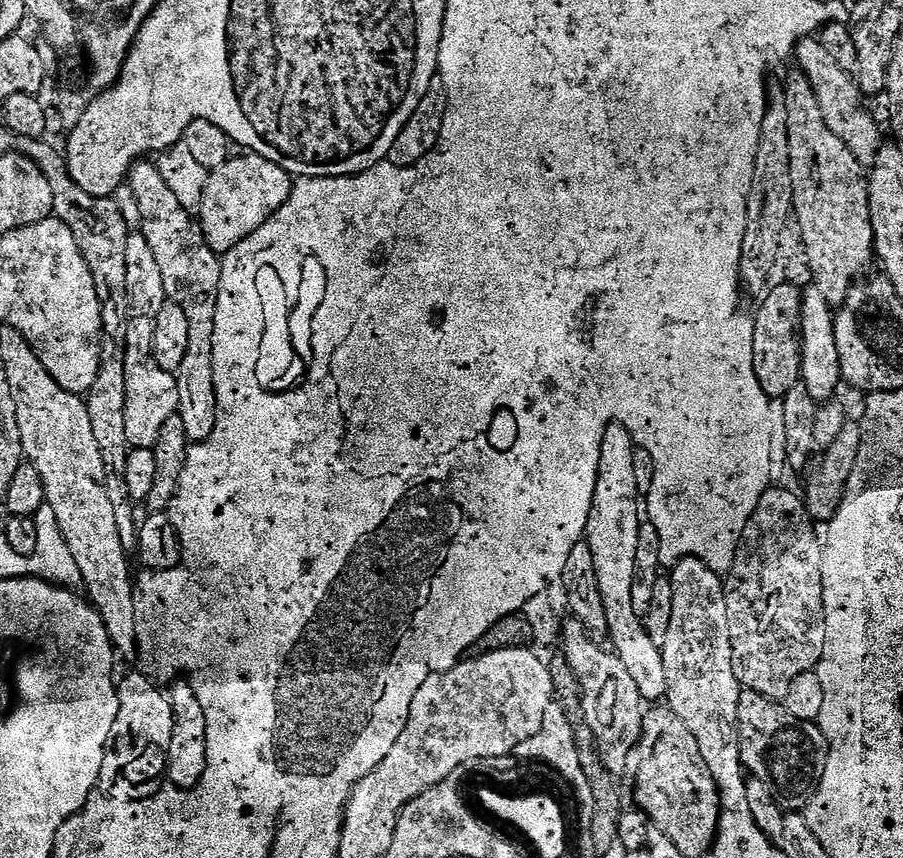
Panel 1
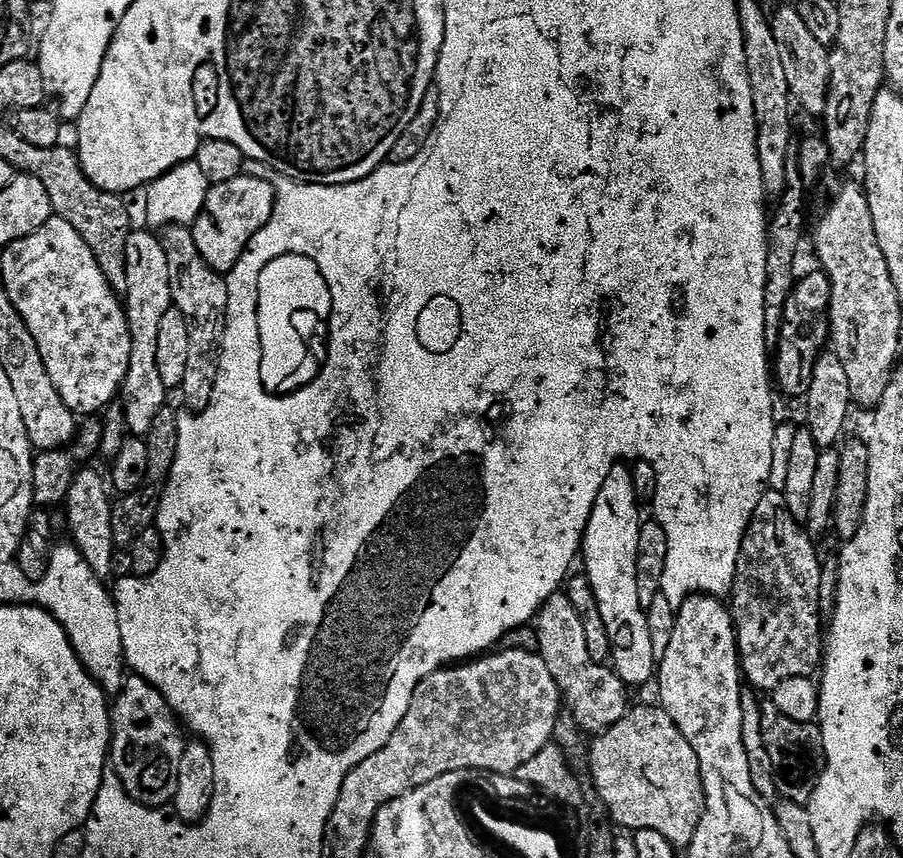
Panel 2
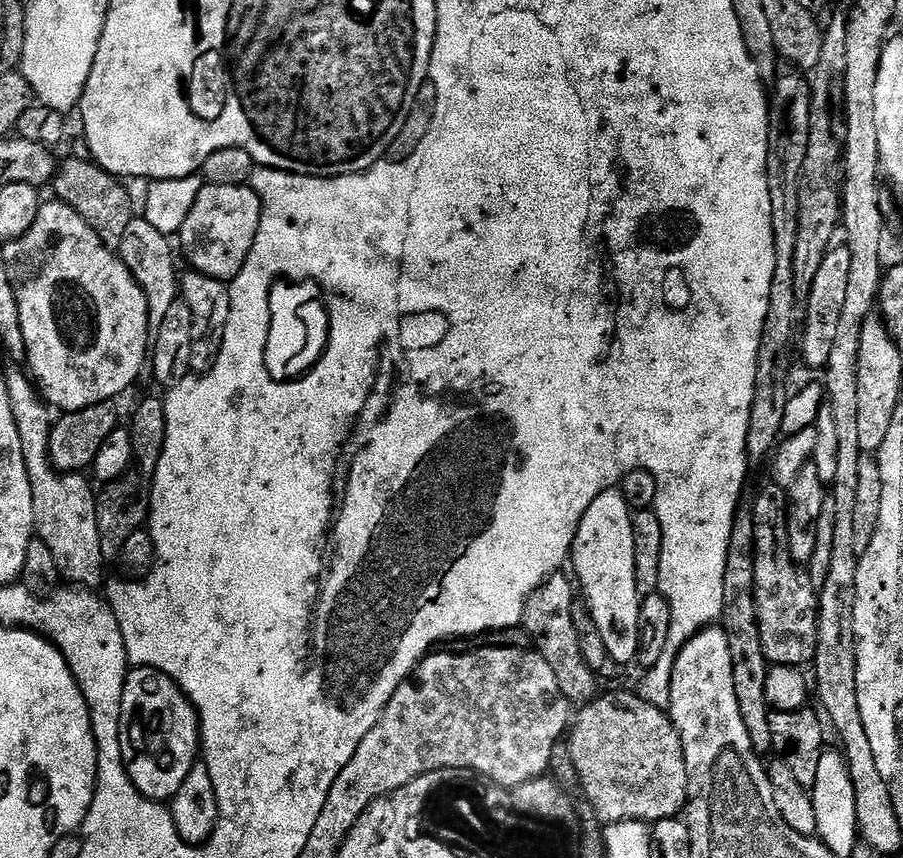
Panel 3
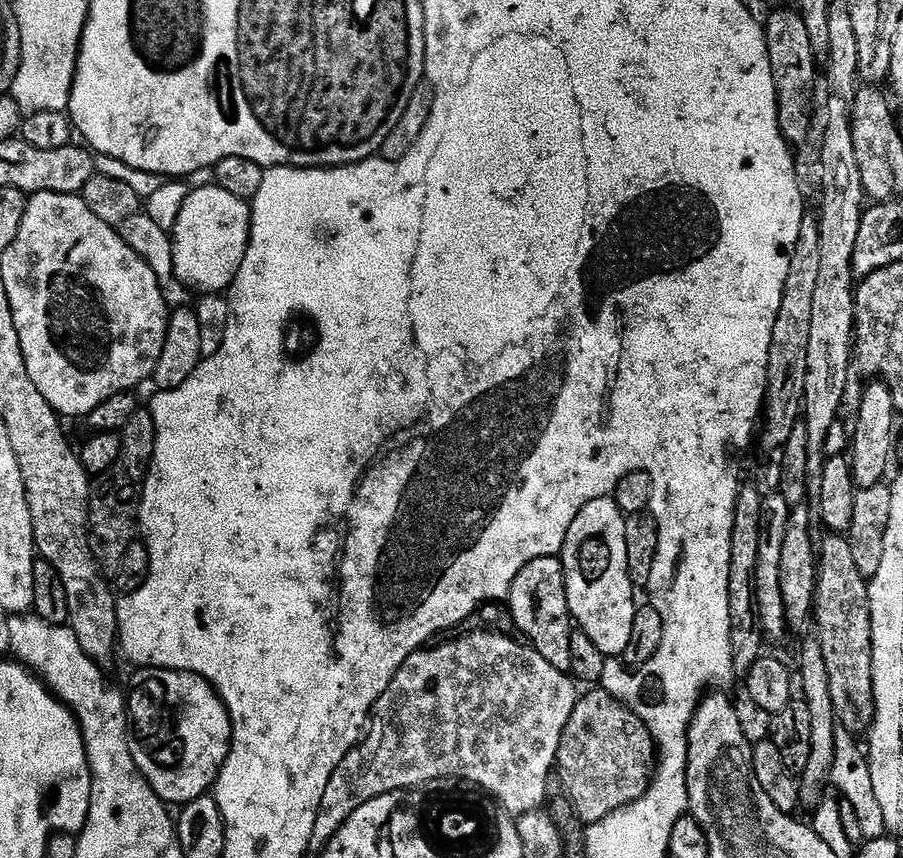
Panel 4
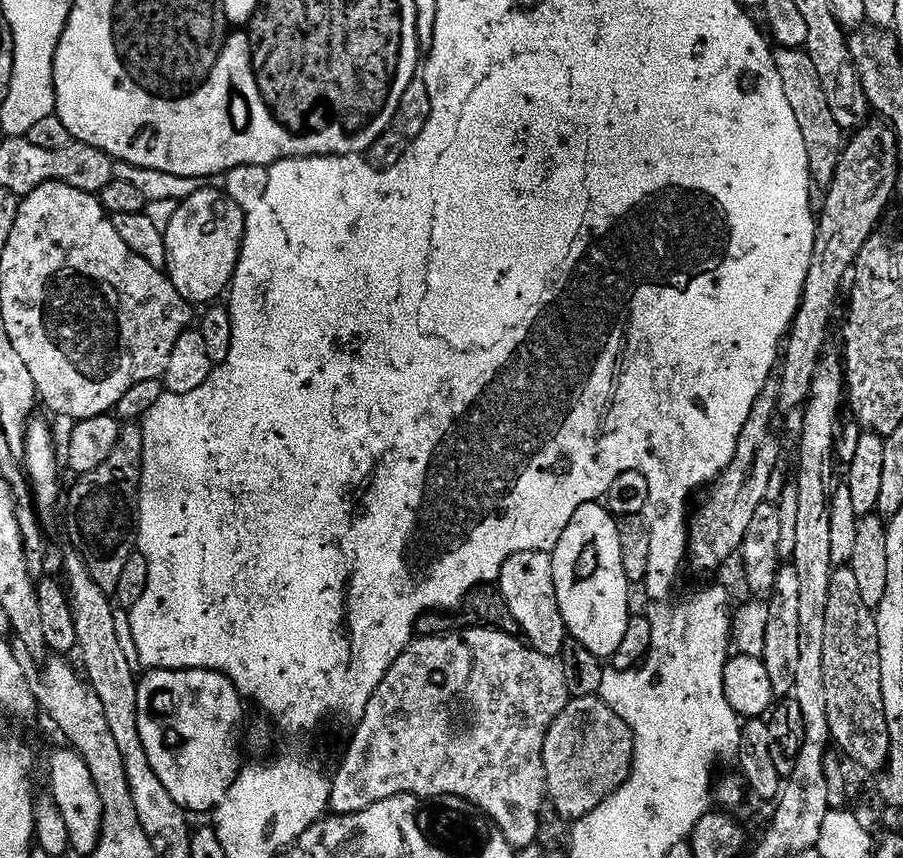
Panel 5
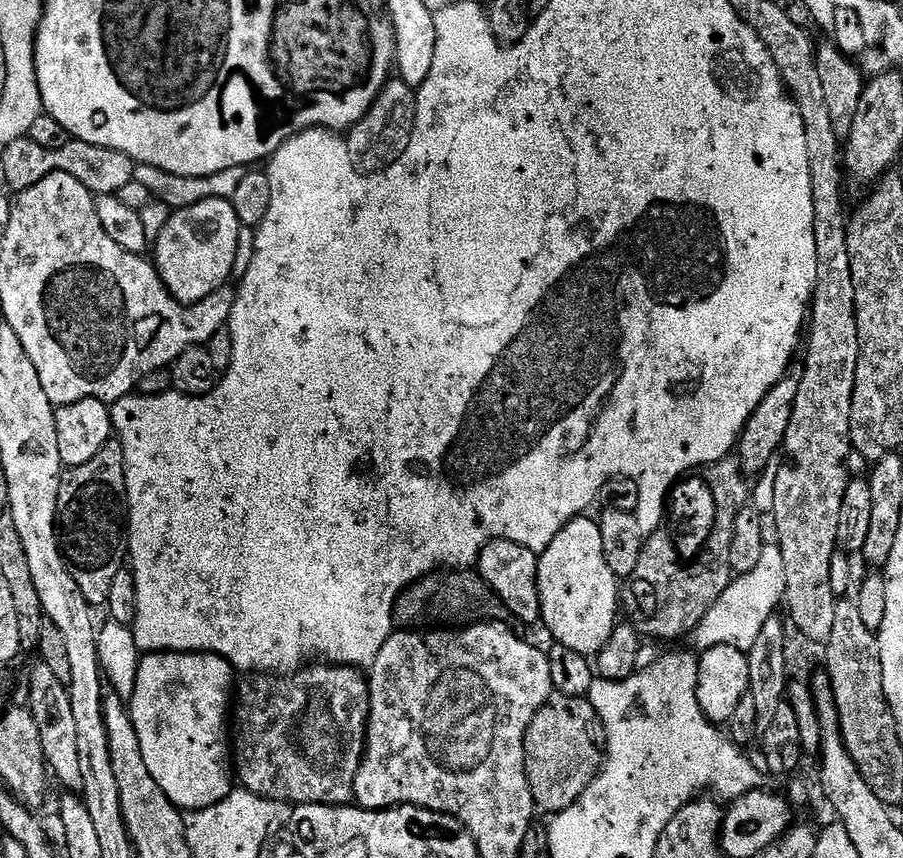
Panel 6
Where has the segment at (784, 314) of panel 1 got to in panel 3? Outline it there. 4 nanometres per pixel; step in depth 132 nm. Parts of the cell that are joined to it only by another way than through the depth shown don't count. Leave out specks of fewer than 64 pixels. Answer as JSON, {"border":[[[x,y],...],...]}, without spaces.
{"border":[[[833,247],[822,258],[822,266],[818,266],[818,274],[814,274],[814,282],[810,286],[806,299],[802,304],[802,314],[804,310],[804,329],[799,329],[798,344],[800,340],[800,356],[804,359],[804,364],[808,368],[823,370],[830,362],[830,350],[834,350],[834,338],[838,338],[838,322],[842,318],[842,306],[846,306],[846,286],[850,272],[850,254],[847,247]]]}

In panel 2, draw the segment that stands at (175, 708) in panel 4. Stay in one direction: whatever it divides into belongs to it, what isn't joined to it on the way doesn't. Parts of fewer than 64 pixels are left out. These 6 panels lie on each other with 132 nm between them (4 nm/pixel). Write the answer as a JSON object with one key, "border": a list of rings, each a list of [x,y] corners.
{"border":[[[135,674],[129,675],[125,679],[124,686],[119,689],[117,696],[120,697],[114,700],[114,707],[110,712],[112,717],[110,764],[111,767],[116,767],[113,768],[115,775],[119,776],[120,783],[124,785],[125,789],[135,790],[137,793],[160,792],[163,788],[168,787],[171,789],[186,759],[186,753],[184,753],[184,736],[180,733],[181,721],[178,719],[169,697],[156,688],[151,681],[144,680]]]}

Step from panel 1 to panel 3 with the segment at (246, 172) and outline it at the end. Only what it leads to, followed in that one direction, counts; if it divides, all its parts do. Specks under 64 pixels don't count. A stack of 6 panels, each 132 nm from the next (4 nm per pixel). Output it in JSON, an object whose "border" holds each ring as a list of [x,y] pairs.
{"border":[[[205,183],[194,202],[194,210],[190,210],[190,218],[186,218],[178,233],[178,244],[180,240],[192,263],[189,265],[204,276],[231,282],[242,270],[254,246],[261,209],[259,194],[248,184],[218,186]]]}

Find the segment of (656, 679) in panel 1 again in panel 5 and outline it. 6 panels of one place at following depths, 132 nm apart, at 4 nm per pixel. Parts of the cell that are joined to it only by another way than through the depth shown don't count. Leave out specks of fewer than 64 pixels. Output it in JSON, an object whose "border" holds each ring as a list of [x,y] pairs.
{"border":[[[600,502],[584,504],[570,518],[562,538],[552,549],[554,586],[560,613],[567,635],[575,643],[588,648],[590,654],[611,658],[626,638],[628,612],[628,588],[626,570],[622,566],[622,542],[617,517],[607,511]]]}

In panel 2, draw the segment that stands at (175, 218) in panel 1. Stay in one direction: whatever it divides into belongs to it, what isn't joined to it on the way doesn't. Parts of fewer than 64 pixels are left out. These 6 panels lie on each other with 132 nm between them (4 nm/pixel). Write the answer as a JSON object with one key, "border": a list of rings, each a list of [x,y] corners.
{"border":[[[173,224],[162,232],[166,258],[170,262],[170,290],[175,308],[182,310],[190,334],[190,354],[186,358],[186,378],[182,385],[184,400],[193,413],[203,412],[210,402],[214,382],[218,349],[222,335],[224,311],[228,308],[228,282],[221,273],[213,270],[202,258],[198,242],[194,242],[191,227]]]}

